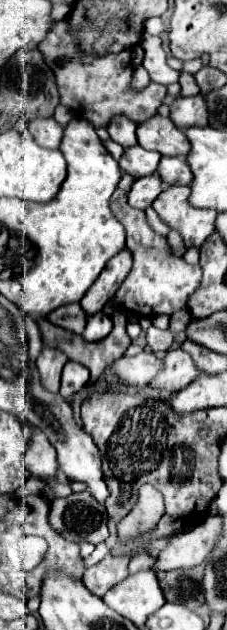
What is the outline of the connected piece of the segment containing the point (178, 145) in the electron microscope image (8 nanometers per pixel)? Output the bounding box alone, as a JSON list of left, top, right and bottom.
[137,114,191,158]

